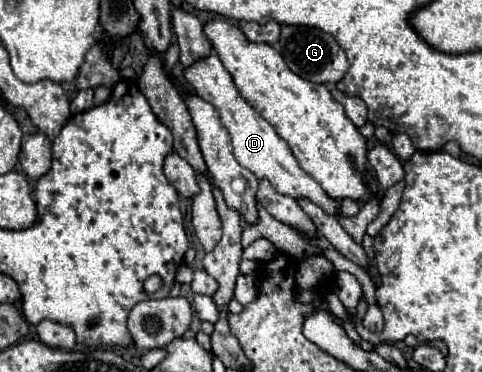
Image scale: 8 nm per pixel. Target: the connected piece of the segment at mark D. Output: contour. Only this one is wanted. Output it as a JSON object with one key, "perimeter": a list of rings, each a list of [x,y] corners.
{"perimeter":[[[210,54],[206,58],[196,60],[192,66],[188,66],[184,70],[184,78],[186,82],[192,86],[192,90],[196,92],[196,96],[200,96],[202,100],[210,102],[218,114],[220,120],[224,124],[224,128],[230,132],[232,146],[234,146],[234,156],[236,160],[248,168],[250,172],[254,172],[258,178],[268,178],[270,184],[280,192],[280,194],[288,194],[292,198],[310,198],[314,204],[318,204],[324,212],[328,214],[338,214],[340,204],[336,200],[332,200],[322,188],[320,184],[310,178],[298,164],[298,160],[294,158],[294,154],[290,152],[288,144],[276,134],[276,130],[240,96],[240,92],[234,86],[234,80],[230,76],[230,72],[222,66],[220,58],[216,54]]]}

